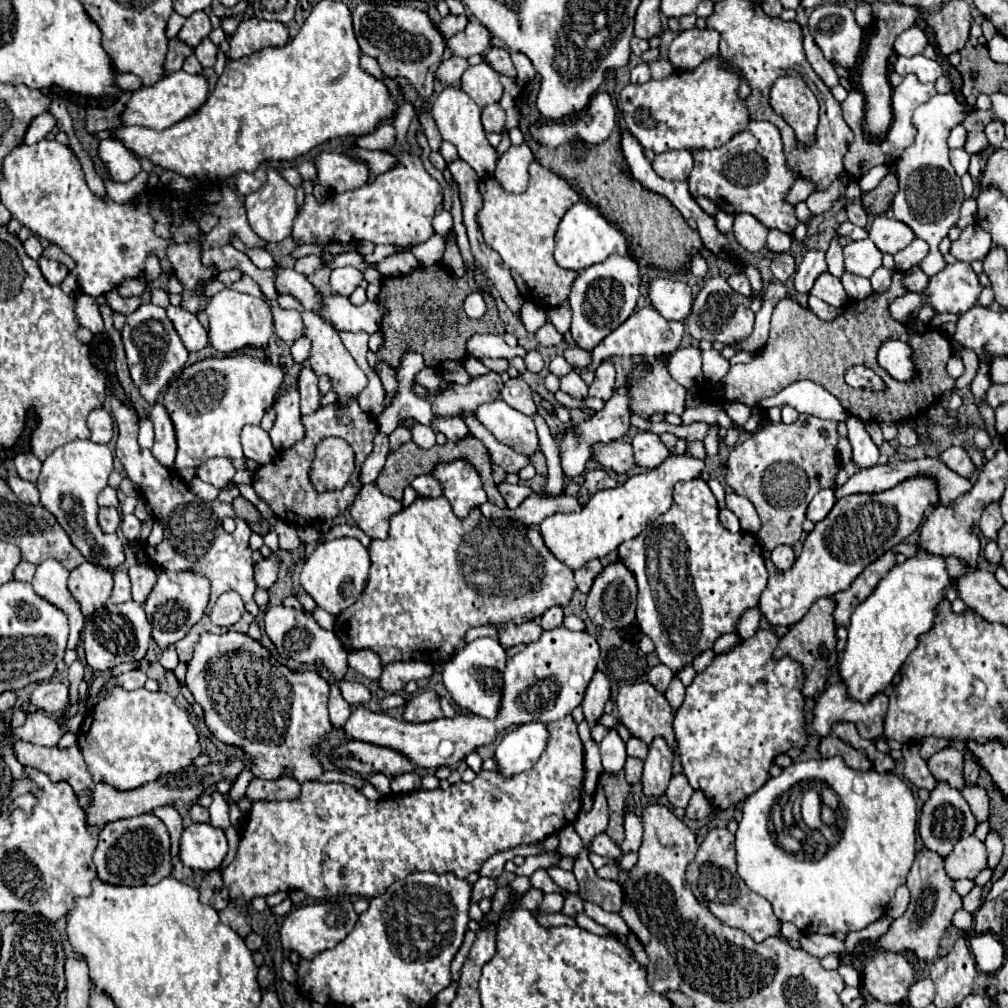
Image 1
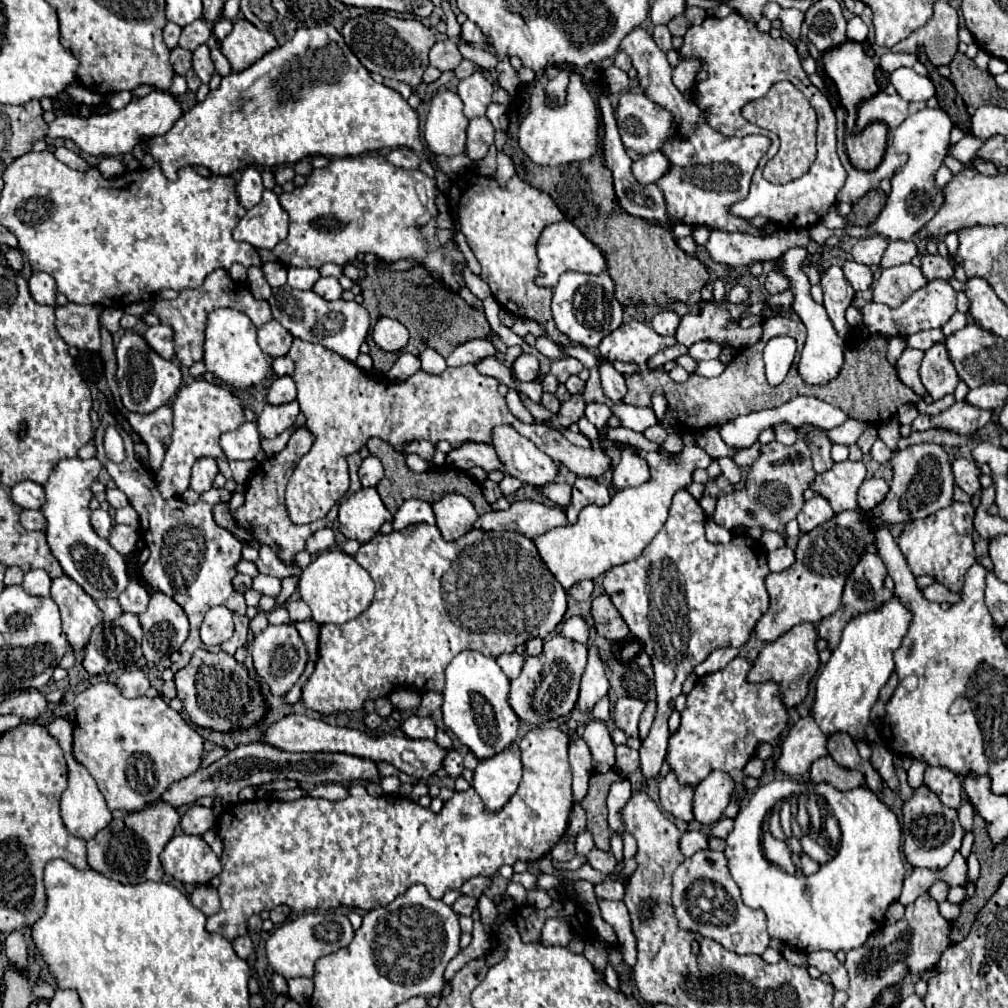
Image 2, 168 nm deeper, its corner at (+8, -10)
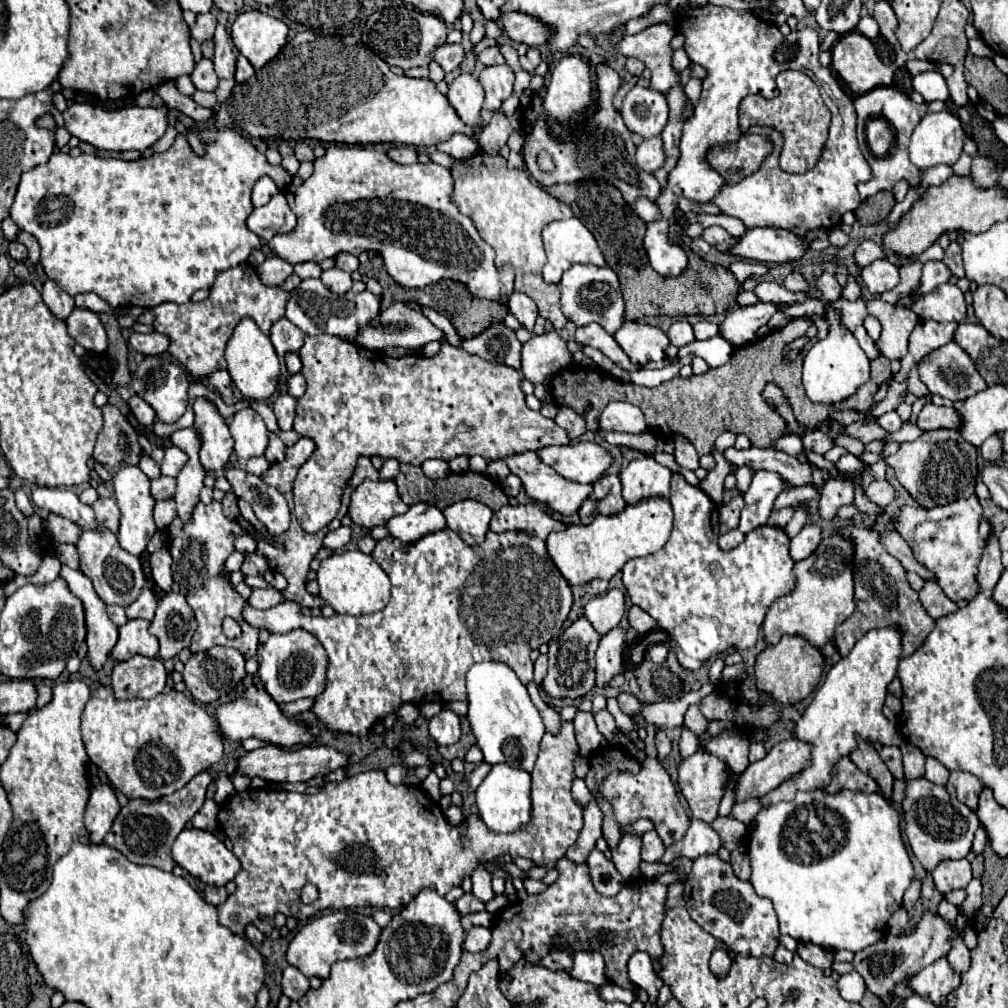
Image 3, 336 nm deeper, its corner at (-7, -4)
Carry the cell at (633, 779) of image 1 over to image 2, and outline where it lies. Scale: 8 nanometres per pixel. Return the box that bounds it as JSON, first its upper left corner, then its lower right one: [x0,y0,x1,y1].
[616,745,640,777]

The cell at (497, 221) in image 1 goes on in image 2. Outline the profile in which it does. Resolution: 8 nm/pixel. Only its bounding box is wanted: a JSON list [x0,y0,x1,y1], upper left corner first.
[446,171,564,325]

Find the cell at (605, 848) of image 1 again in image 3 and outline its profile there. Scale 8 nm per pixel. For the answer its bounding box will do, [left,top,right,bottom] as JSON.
[611,835,641,881]

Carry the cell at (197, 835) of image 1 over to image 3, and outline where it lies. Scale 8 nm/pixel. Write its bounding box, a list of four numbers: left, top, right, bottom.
[173,829,241,885]

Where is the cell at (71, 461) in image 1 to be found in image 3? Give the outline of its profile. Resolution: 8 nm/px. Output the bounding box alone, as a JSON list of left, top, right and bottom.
[77,523,145,605]

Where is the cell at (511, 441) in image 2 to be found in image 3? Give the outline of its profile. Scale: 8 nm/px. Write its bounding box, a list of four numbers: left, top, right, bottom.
[537,441,611,483]

